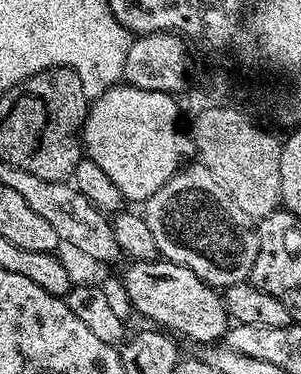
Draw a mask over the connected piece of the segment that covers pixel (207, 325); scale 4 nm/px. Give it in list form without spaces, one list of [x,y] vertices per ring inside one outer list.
[[[131,261],[129,265],[126,274],[121,275],[121,280],[126,286],[133,309],[138,314],[142,313],[144,317],[151,318],[154,321],[151,323],[175,335],[183,334],[196,342],[206,342],[202,344],[217,343],[214,342],[217,338],[218,341],[225,339],[228,331],[226,304],[223,295],[215,287],[201,282],[188,268],[178,266],[174,262]]]

